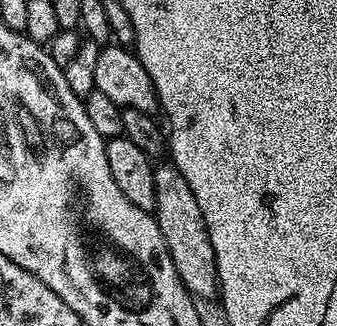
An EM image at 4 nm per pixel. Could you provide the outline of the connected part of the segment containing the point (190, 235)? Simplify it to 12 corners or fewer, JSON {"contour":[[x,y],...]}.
{"contour":[[173,163],[154,165],[152,216],[191,297],[213,298],[208,227]]}

